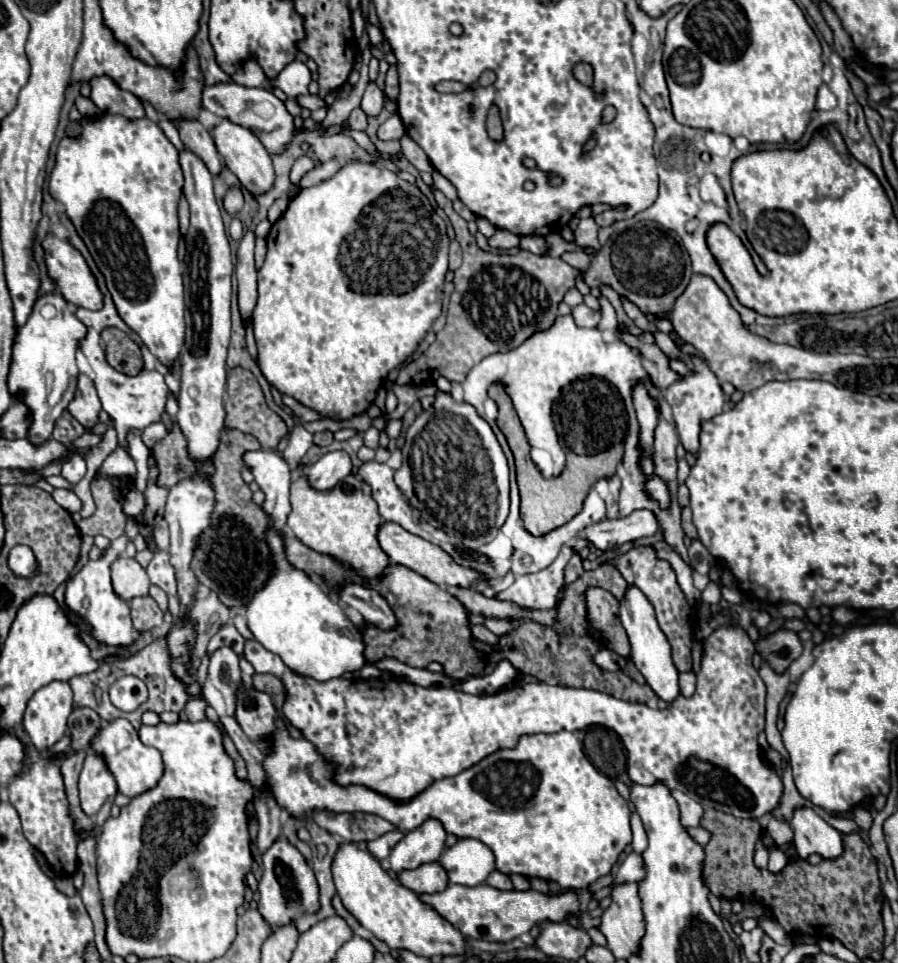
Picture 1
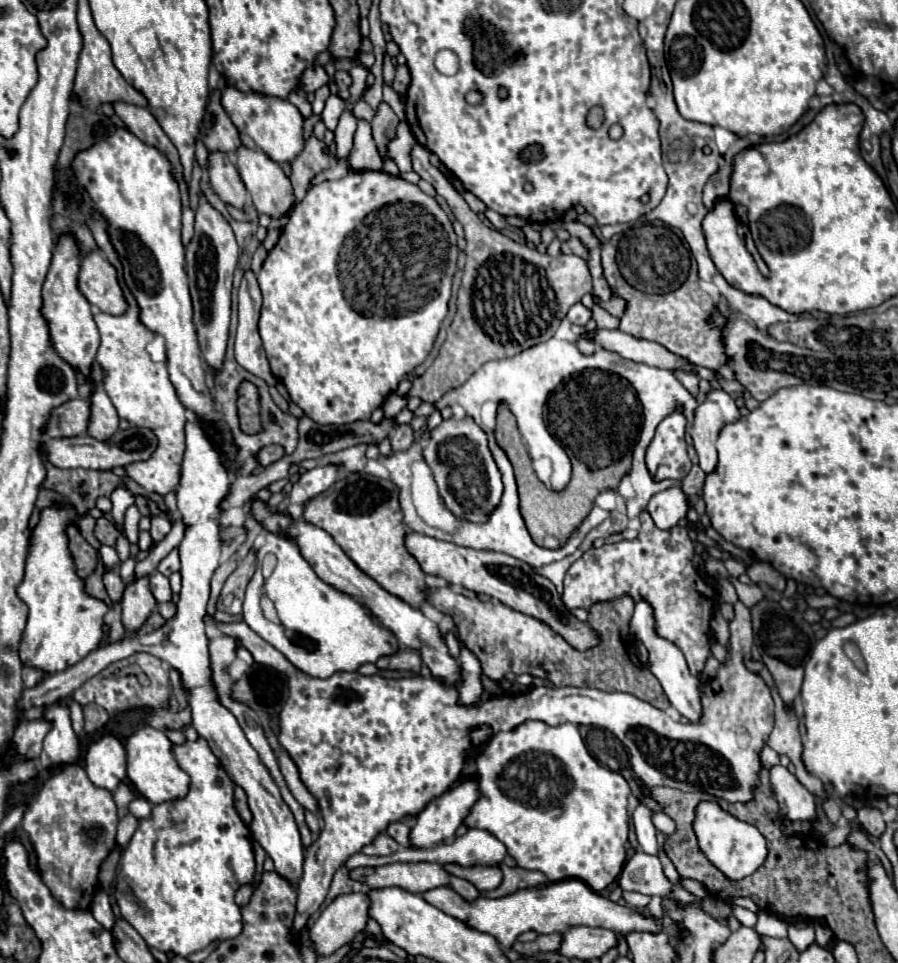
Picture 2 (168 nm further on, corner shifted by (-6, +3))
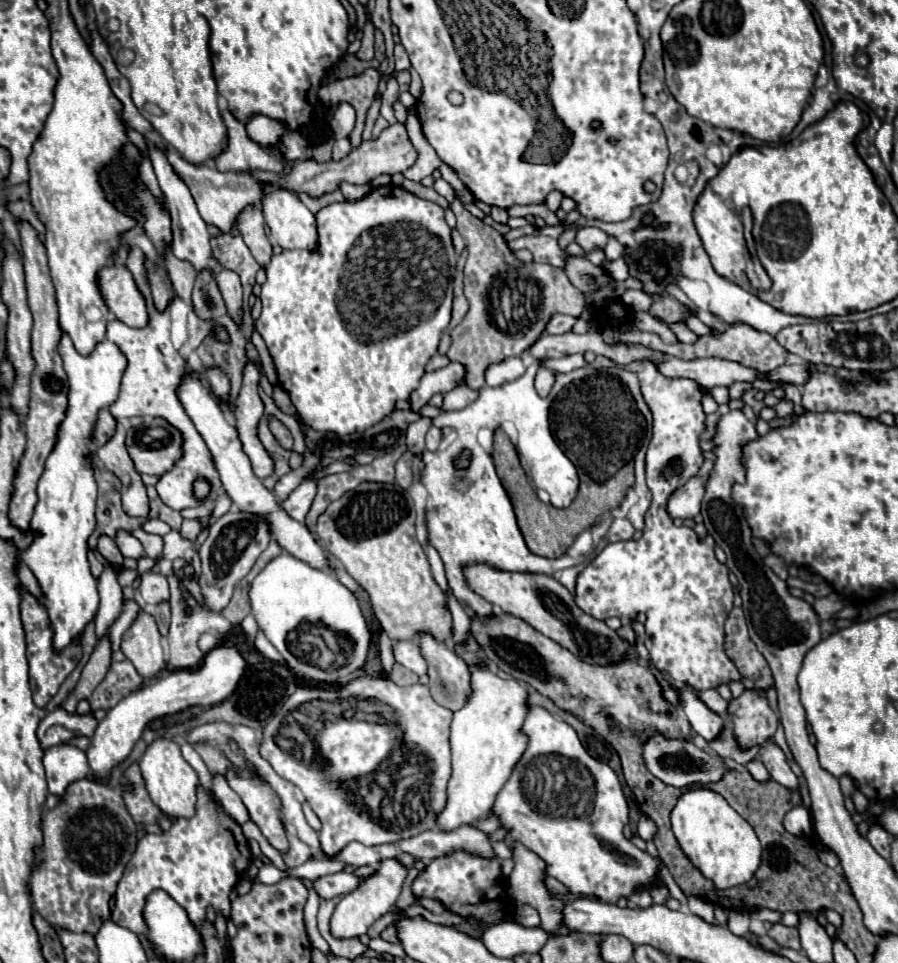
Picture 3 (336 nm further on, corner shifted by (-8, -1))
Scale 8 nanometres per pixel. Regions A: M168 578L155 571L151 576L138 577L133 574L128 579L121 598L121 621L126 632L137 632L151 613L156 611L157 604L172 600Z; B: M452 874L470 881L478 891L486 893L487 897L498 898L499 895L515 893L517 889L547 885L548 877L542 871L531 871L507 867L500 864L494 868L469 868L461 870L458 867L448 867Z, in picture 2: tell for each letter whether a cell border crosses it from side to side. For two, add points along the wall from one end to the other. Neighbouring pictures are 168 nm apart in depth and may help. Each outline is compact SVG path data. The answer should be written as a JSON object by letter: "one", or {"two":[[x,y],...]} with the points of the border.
{"A":{"two":[[150,576],[149,589],[157,603]]},"B":{"two":[[499,866],[503,878],[500,886],[486,893]]}}

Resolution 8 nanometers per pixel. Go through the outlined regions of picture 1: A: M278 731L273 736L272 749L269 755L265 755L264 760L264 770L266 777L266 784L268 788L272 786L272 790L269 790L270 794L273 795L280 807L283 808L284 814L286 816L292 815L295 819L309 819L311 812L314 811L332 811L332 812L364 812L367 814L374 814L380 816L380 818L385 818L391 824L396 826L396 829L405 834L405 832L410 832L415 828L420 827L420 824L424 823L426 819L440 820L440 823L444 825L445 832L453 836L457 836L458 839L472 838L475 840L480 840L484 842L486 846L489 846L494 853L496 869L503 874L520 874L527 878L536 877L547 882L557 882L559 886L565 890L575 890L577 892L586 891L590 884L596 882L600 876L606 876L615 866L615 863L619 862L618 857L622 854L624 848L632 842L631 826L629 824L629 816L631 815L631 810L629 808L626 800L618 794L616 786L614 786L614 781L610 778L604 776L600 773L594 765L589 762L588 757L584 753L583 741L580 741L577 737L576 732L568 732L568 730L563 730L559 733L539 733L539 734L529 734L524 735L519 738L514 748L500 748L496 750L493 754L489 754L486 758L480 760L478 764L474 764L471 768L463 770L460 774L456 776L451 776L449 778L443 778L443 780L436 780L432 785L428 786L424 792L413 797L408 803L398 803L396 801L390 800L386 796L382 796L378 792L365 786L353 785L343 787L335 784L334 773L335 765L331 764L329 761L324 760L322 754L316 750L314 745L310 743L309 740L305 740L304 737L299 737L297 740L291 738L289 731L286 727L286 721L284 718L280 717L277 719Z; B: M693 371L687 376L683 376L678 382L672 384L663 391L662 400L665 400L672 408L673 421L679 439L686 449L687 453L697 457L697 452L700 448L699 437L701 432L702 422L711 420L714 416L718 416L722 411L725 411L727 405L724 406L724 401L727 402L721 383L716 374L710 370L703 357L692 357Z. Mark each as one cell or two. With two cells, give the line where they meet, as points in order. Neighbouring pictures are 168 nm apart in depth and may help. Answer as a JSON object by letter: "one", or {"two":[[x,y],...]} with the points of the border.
{"A":"one","B":"one"}

